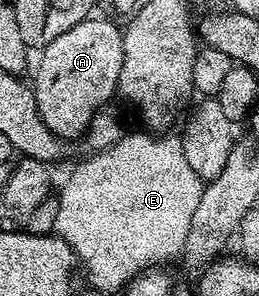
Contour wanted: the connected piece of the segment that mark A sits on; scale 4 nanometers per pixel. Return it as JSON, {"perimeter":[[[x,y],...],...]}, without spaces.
{"perimeter":[[[89,16],[74,24],[70,32],[62,32],[58,40],[39,51],[40,63],[36,66],[36,103],[38,112],[60,138],[71,140],[87,135],[88,125],[96,111],[103,110],[117,93],[118,76],[122,72],[124,31],[104,18]]]}

